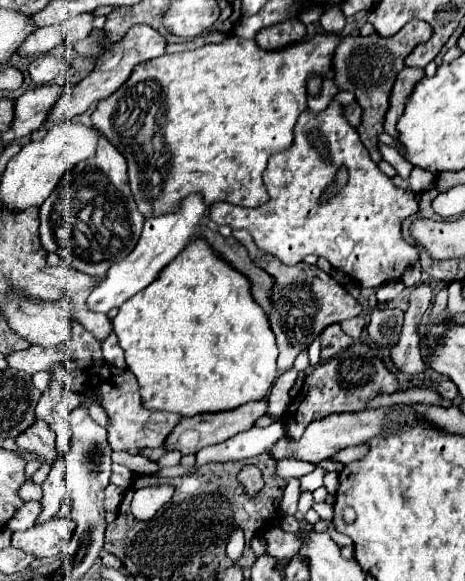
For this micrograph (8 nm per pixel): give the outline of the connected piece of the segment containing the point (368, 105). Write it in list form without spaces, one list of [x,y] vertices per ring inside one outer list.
[[[409,21],[397,35],[383,39],[381,35],[373,33],[369,37],[343,37],[335,49],[333,55],[333,71],[335,71],[335,83],[341,89],[353,91],[357,97],[357,103],[363,109],[361,125],[357,127],[357,133],[361,137],[361,143],[369,149],[371,159],[375,163],[381,161],[381,153],[377,149],[377,135],[383,131],[383,117],[389,109],[389,91],[397,79],[397,73],[403,67],[405,57],[423,41],[427,41],[433,35],[433,29],[425,21]]]

